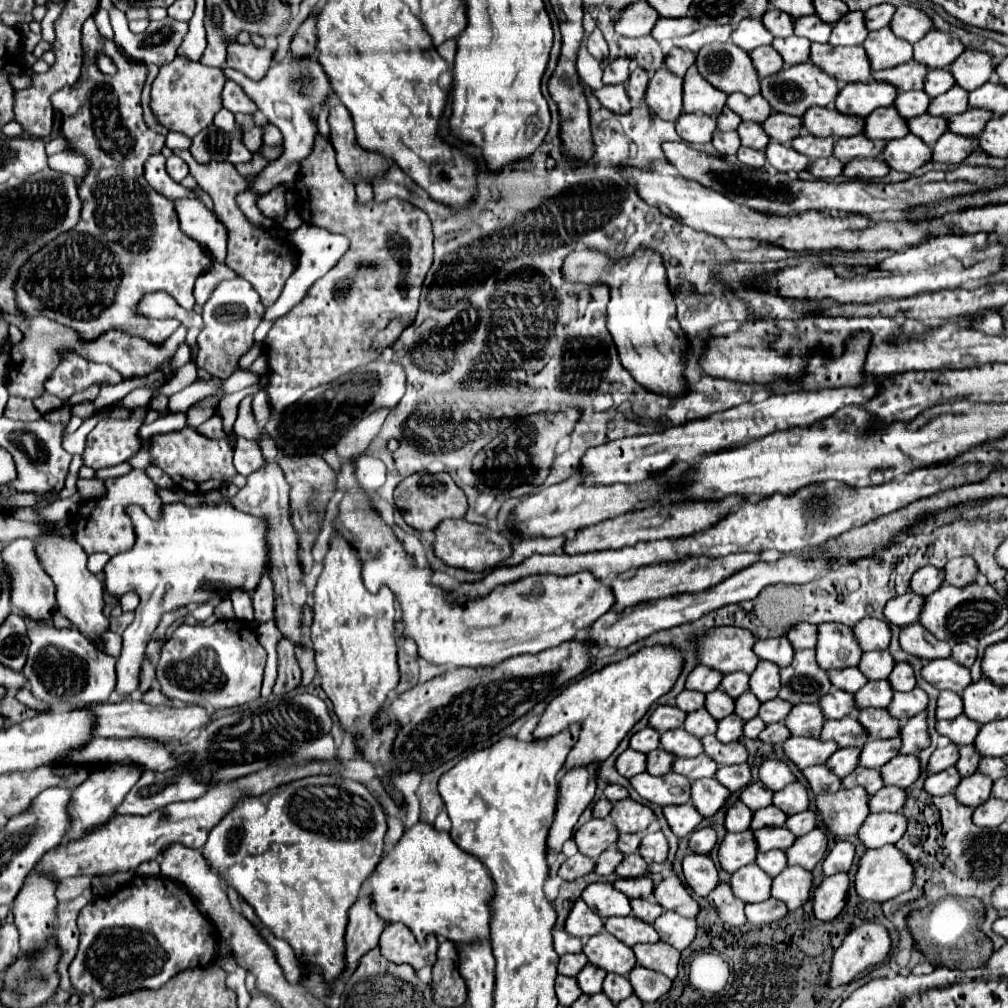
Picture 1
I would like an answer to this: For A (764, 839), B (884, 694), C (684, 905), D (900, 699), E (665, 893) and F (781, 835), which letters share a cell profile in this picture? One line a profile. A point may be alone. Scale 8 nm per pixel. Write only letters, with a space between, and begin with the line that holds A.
A F
B
C E
D

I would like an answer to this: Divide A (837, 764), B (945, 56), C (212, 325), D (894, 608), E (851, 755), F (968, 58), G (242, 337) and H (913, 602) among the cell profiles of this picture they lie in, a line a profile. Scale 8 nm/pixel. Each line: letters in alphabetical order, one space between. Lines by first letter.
A E
B
C G
D H
F

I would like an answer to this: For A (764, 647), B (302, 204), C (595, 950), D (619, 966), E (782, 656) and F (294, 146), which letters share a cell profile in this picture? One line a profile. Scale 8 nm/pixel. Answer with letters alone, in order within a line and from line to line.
A E
B
C D
F

